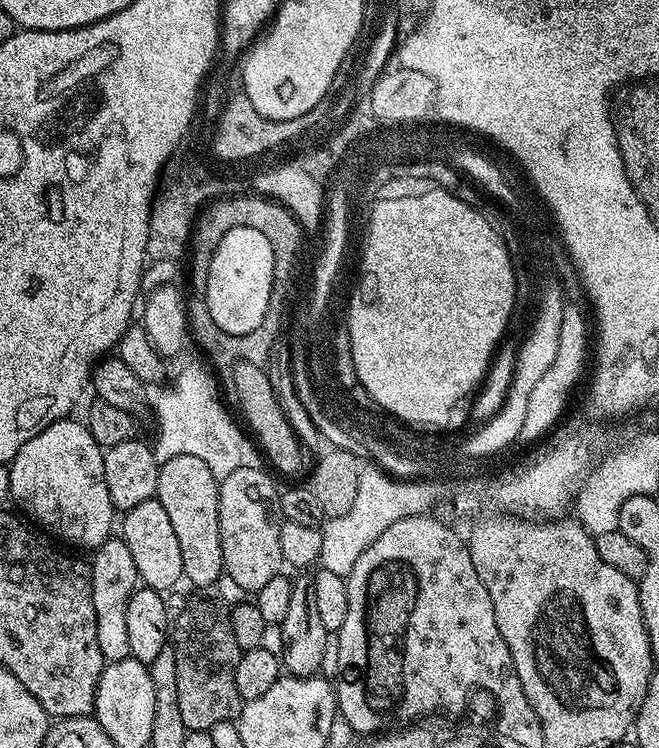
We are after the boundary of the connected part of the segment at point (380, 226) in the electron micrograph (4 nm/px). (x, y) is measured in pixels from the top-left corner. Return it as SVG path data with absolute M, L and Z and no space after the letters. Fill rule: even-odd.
M444 188L436 193L422 194L417 201L391 201L386 202L381 208L372 205L366 216L367 228L368 233L364 236L364 257L360 260L360 281L352 292L346 319L354 370L358 378L368 384L368 389L377 399L401 412L402 416L431 420L440 418L445 423L449 422L452 417L445 410L450 406L450 401L456 400L457 394L468 396L470 390L475 389L478 382L484 379L486 366L493 358L494 342L499 341L504 334L504 318L514 314L518 285L511 264L511 254L507 252L503 238L478 208L472 208L466 201L458 199L455 194Z

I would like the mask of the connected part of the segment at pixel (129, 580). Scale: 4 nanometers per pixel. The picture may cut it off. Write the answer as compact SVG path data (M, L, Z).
M109 538L103 546L95 549L91 557L92 597L94 598L94 618L98 622L98 650L102 650L105 661L126 660L130 657L130 637L126 630L126 606L130 602L133 592L138 587L138 577L134 558L130 554L130 546L122 538Z

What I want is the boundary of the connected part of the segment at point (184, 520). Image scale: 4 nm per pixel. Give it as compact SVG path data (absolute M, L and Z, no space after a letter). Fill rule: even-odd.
M176 456L161 463L155 499L166 506L166 514L174 526L174 535L178 537L178 547L182 550L182 570L184 580L196 588L211 589L218 578L225 575L224 559L222 558L222 534L220 533L220 486L212 476L208 465L195 456Z

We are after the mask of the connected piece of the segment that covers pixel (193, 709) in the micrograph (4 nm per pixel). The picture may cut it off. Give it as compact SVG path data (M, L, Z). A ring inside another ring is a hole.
M215 599L196 600L193 604L188 604L180 612L180 617L175 617L174 631L171 633L171 647L174 650L174 658L178 662L178 707L182 714L182 722L188 727L189 732L211 732L214 726L218 726L218 722L230 722L231 720L239 721L242 701L238 694L238 682L234 679L234 670L238 670L238 662L240 661L240 647L238 641L234 639L234 629L230 627L230 618L228 617L229 609L225 605L217 602Z

